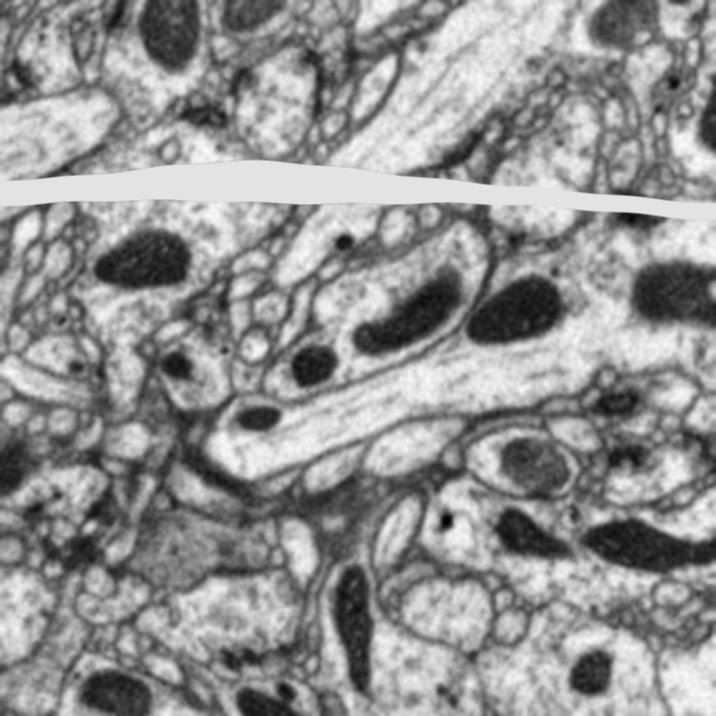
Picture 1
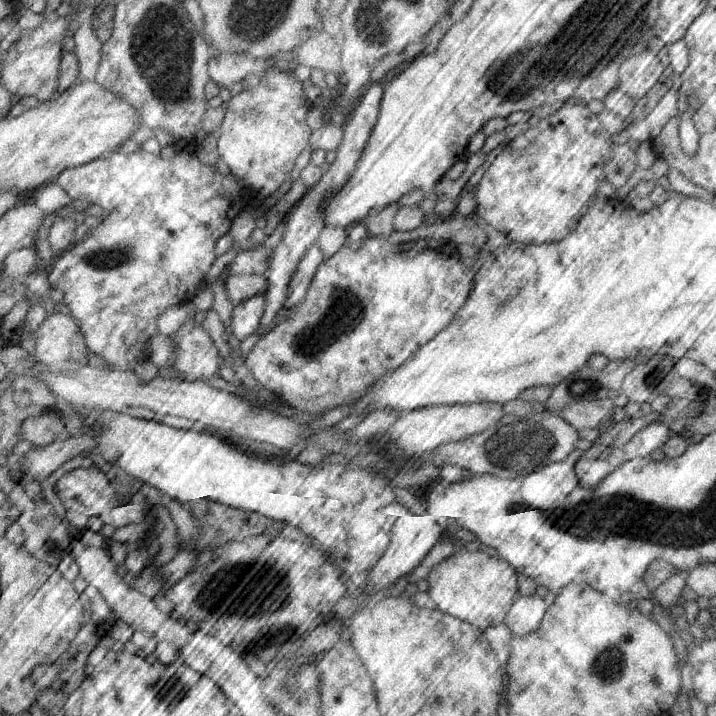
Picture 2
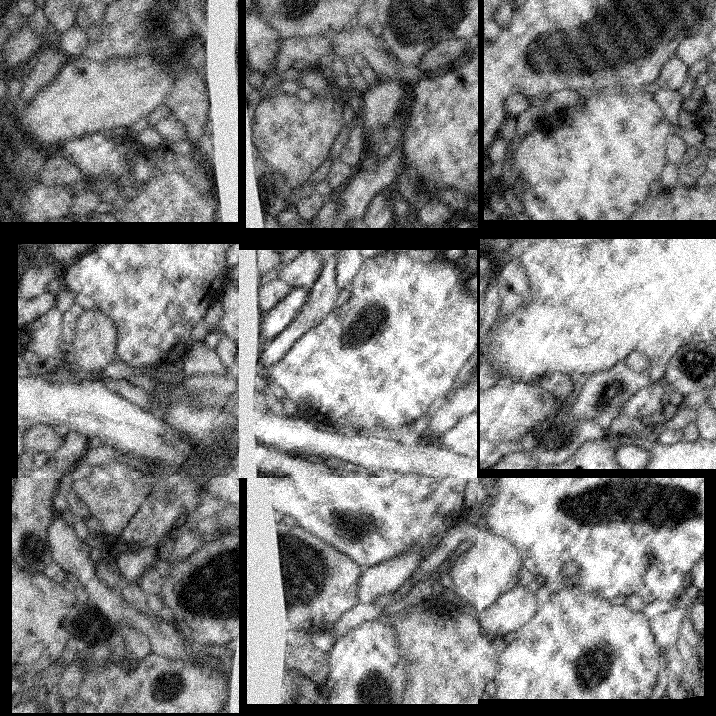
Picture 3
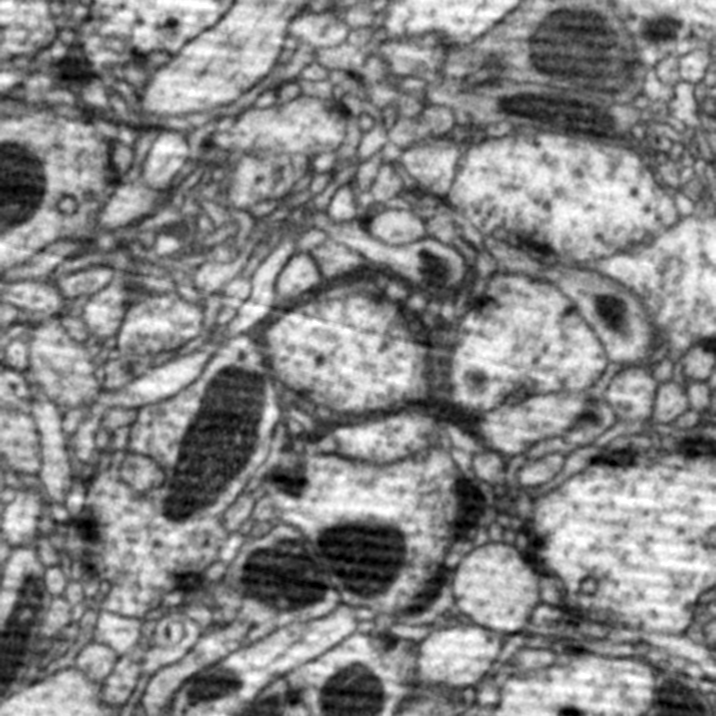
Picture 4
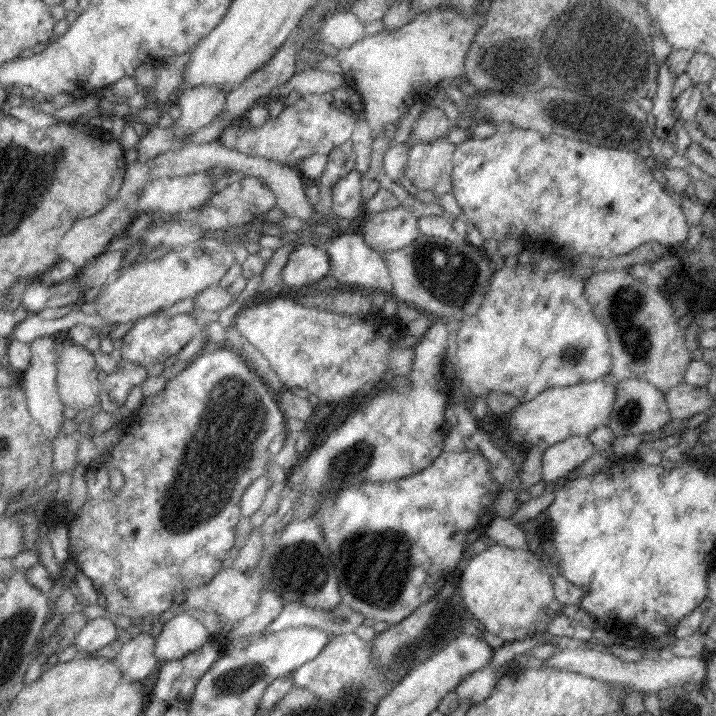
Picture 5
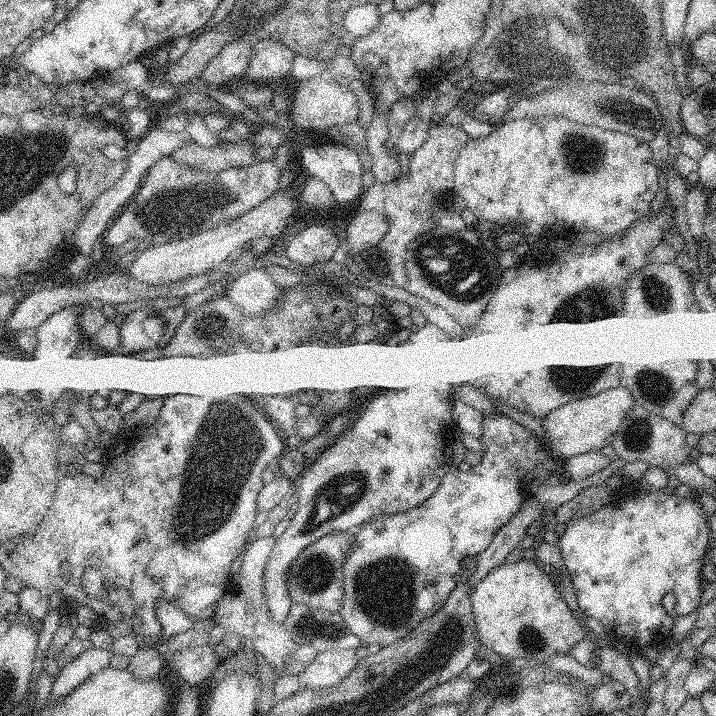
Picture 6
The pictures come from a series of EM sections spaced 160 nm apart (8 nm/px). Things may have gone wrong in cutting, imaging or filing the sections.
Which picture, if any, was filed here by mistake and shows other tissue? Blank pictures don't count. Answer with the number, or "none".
none

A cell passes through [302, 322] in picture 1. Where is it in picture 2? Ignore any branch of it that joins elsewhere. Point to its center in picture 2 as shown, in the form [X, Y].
[301, 284]

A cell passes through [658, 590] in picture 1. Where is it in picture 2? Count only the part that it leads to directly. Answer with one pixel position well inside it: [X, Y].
[706, 580]

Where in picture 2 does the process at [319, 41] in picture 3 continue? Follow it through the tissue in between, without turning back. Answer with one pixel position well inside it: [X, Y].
[230, 68]

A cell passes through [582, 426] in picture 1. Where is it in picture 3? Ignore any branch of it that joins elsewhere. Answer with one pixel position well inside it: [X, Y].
[651, 399]

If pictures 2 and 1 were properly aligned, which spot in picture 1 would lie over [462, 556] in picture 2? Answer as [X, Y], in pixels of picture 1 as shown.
[447, 573]

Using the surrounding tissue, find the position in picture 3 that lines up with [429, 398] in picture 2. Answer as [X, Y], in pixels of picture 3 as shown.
[462, 408]

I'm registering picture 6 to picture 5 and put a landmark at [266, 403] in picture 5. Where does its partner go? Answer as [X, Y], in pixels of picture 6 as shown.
[266, 421]

